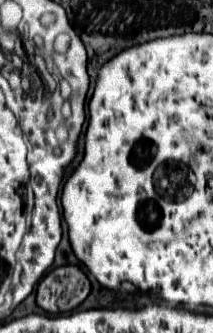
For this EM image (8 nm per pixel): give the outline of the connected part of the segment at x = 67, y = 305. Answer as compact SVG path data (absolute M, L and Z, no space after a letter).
M79 266L53 268L37 288L37 304L51 314L75 310L89 294L91 284Z

